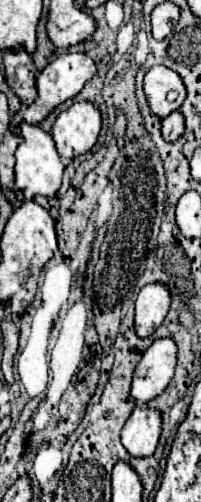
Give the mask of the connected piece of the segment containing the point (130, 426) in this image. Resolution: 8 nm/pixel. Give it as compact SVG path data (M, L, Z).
M136 407L122 429L122 445L134 457L148 457L156 451L162 433L162 413L158 409Z

